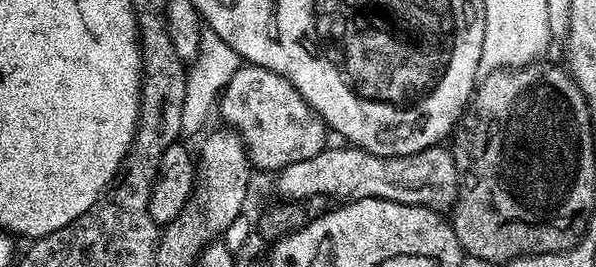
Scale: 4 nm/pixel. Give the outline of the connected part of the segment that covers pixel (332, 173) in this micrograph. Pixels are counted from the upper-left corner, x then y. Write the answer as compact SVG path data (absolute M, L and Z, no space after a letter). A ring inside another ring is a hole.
M340 146L326 147L324 152L315 154L315 158L307 158L303 162L288 164L276 173L277 192L282 201L305 200L308 196L328 196L337 202L350 200L390 200L400 204L421 204L434 210L449 210L457 199L457 167L453 161L453 153L448 147L428 148L406 156L376 156L362 148Z

